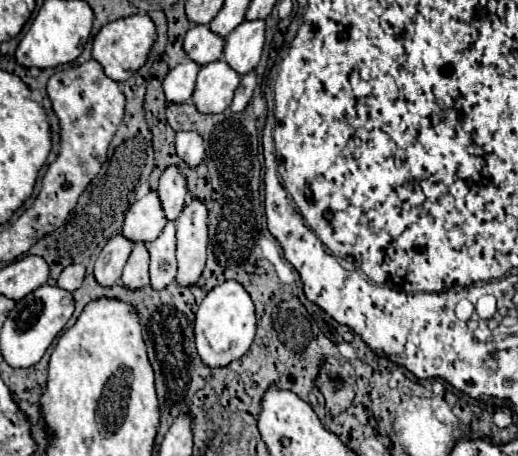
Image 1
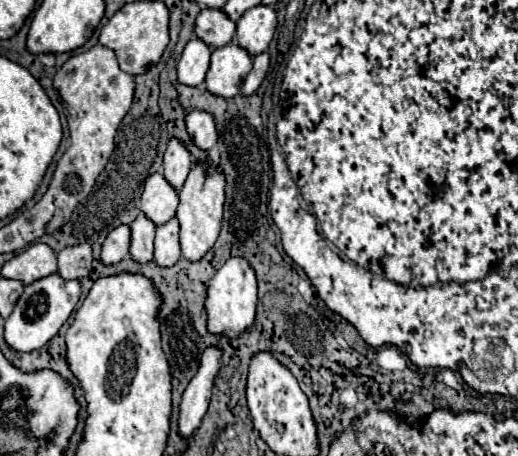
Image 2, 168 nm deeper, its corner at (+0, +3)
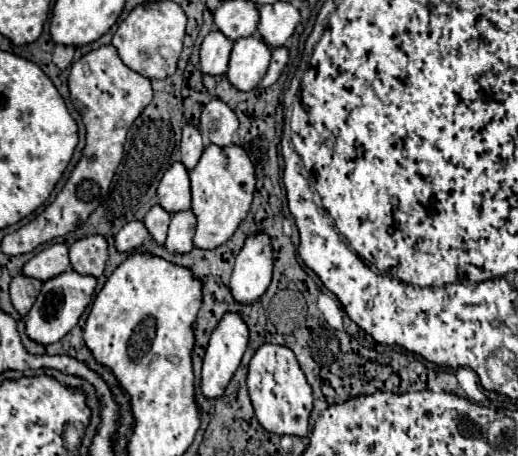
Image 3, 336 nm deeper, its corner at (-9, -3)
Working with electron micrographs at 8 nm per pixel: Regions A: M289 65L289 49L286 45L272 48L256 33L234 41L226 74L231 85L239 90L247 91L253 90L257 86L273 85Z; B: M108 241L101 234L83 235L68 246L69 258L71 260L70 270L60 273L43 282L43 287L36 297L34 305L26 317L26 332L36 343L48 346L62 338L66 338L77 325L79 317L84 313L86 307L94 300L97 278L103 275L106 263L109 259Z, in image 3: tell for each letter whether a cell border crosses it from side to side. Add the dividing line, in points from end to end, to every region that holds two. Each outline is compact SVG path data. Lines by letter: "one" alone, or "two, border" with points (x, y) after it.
A: two, border (272, 48), (266, 73), (262, 77), (260, 85)
B: two, border (71, 268), (82, 274), (92, 274), (96, 278)

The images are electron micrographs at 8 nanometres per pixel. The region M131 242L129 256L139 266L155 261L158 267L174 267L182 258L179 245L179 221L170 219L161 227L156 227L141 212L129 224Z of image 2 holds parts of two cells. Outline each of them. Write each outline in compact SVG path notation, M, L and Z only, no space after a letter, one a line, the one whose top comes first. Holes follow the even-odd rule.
M141 212L129 226L131 229L129 256L139 266L145 266L149 261L153 261L154 238L157 227Z
M173 218L156 229L153 261L158 267L168 268L174 267L181 258L179 221Z

